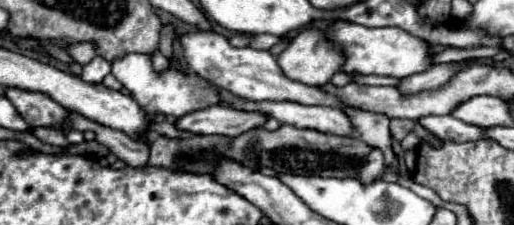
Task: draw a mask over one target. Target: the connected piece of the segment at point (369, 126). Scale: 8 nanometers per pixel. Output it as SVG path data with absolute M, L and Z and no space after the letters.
M346 108L346 114L352 118L352 122L356 122L356 130L360 130L360 134L356 134L356 138L368 142L370 146L378 148L384 154L382 178L386 182L398 182L400 176L394 174L394 170L392 170L392 162L394 162L396 154L392 150L388 116L372 114L372 112L366 112L366 110L352 110L352 108Z

